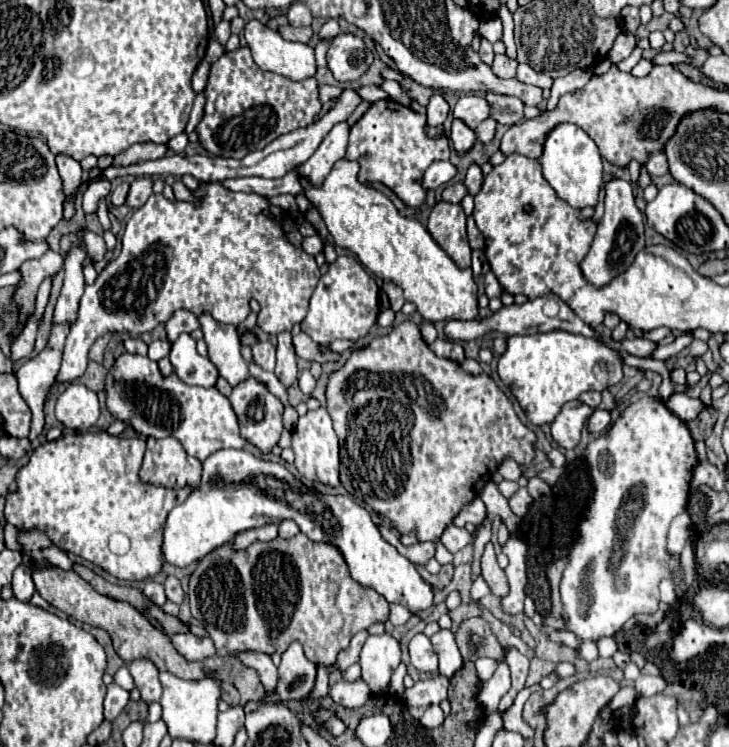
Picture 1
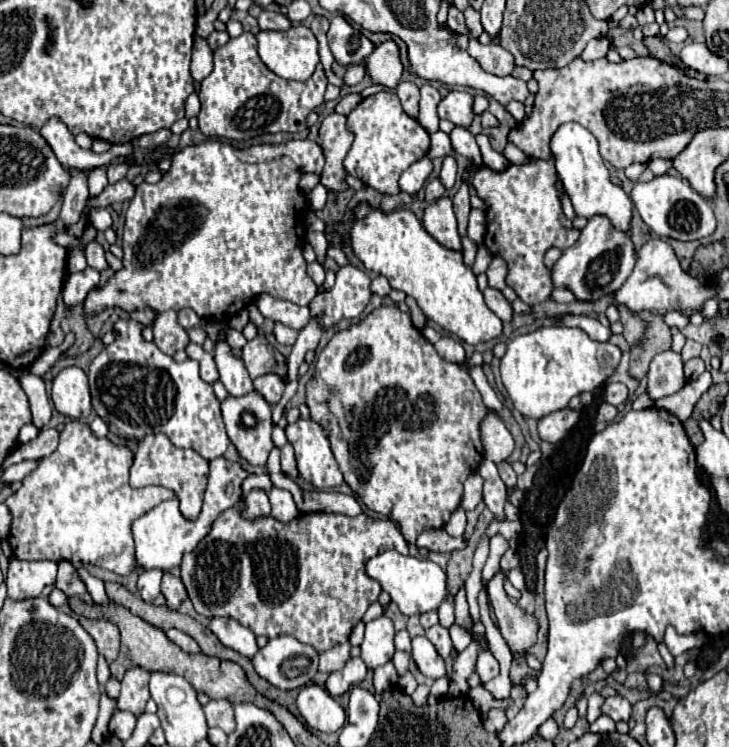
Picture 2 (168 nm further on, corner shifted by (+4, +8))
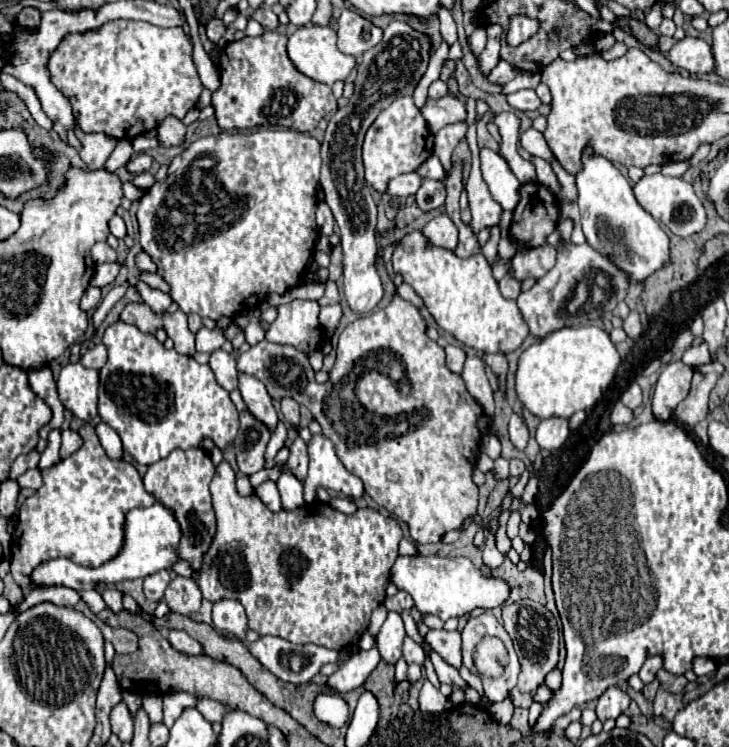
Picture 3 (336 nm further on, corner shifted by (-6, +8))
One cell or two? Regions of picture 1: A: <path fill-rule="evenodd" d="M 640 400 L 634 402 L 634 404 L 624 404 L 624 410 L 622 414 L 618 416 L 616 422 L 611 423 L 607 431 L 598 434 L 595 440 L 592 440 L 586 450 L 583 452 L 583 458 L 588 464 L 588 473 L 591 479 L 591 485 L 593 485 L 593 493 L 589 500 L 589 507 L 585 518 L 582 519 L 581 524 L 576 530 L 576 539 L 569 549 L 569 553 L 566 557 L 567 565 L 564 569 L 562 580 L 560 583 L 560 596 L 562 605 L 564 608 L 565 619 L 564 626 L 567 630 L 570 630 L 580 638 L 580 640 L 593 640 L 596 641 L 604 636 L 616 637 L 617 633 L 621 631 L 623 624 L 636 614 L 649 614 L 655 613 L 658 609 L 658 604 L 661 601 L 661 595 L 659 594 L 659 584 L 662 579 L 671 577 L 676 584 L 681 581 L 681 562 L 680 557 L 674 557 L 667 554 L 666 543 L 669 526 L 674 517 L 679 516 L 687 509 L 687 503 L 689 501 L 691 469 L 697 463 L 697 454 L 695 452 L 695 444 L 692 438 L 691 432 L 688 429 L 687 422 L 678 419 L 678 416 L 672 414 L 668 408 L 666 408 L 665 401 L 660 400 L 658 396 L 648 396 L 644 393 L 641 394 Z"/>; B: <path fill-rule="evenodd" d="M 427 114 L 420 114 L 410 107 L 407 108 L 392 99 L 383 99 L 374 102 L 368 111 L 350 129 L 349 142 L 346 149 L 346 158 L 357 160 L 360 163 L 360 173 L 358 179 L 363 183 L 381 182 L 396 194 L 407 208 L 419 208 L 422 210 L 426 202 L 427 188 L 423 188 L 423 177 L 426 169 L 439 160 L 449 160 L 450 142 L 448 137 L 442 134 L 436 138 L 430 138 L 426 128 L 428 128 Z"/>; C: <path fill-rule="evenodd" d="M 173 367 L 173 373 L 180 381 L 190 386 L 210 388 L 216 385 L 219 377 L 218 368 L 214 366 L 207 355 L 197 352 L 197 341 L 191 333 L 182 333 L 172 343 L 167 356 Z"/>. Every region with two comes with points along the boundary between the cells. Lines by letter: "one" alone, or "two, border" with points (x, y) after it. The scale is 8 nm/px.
A: one
B: one
C: one

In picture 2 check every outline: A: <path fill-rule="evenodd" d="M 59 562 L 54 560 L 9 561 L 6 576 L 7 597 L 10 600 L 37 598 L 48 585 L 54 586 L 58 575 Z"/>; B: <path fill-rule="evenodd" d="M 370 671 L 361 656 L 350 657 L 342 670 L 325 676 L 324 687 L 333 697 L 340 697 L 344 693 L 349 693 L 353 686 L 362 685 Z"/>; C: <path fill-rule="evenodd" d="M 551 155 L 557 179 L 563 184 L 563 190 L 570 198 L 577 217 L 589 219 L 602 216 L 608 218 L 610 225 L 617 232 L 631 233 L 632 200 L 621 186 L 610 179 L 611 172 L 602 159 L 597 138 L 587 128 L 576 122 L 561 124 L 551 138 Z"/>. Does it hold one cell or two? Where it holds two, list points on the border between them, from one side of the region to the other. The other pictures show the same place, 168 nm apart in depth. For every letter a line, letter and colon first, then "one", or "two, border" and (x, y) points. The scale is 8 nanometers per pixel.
A: one
B: one
C: one

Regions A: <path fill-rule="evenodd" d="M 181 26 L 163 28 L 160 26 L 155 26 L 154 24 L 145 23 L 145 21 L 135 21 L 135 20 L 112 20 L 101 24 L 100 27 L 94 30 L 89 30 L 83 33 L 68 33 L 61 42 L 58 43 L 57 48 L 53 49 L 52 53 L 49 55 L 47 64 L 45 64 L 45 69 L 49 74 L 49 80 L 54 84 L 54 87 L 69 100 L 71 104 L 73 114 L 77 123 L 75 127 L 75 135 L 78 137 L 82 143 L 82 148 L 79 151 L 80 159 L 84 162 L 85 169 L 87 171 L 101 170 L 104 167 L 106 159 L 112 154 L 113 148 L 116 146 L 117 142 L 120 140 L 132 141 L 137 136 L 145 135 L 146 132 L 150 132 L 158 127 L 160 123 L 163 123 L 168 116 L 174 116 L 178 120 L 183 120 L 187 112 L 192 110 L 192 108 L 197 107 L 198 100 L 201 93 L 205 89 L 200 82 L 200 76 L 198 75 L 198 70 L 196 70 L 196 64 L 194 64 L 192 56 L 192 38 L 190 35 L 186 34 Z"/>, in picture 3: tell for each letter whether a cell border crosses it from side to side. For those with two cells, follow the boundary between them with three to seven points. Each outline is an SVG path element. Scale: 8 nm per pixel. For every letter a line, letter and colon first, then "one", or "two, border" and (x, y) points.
A: two, border (77, 126), (86, 134), (101, 132), (119, 140)

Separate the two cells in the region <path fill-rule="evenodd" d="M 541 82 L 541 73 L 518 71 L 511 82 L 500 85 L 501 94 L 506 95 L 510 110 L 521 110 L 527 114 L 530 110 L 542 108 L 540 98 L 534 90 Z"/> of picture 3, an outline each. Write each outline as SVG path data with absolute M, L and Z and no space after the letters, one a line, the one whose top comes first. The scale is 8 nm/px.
M518 71L515 78L511 82L500 85L501 94L508 95L513 92L519 92L524 89L535 89L541 82L541 73L538 72L522 72Z
M524 89L508 94L506 101L510 106L510 110L521 110L527 114L532 113L530 110L536 110L536 108L542 108L543 106L534 89Z

